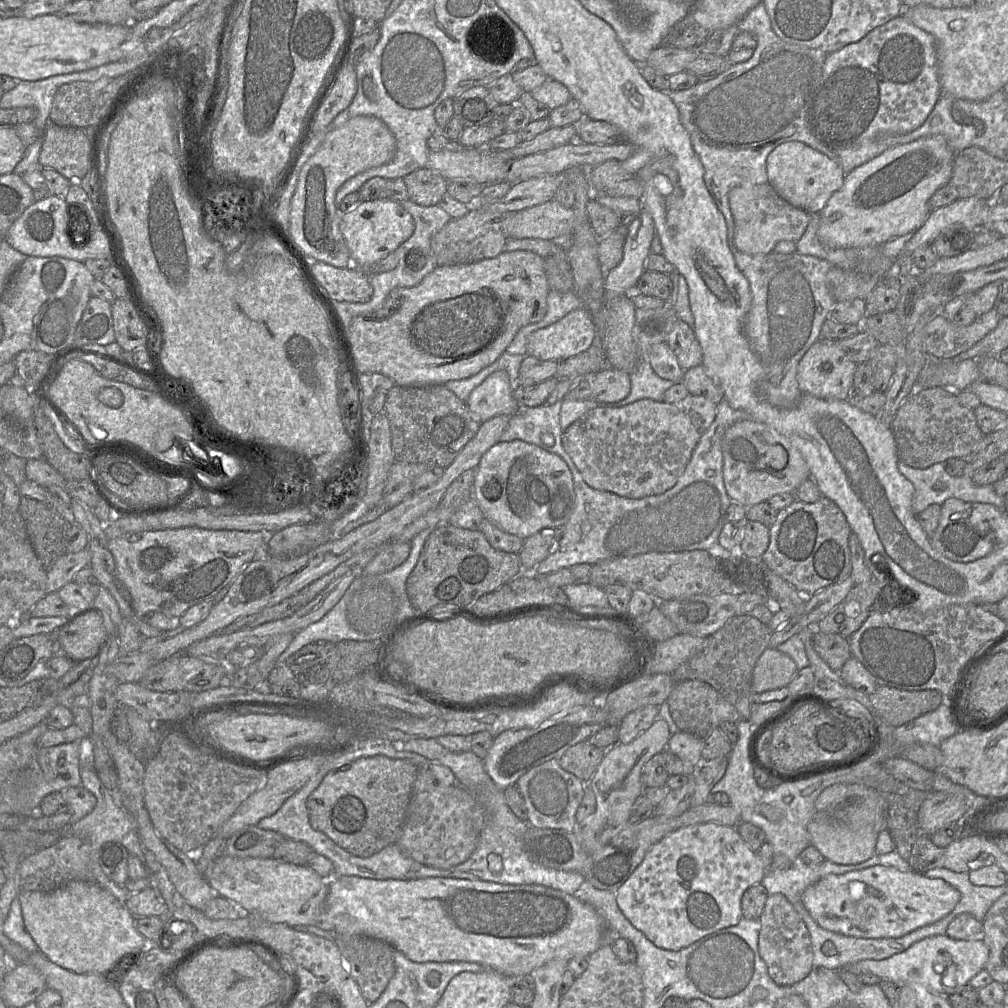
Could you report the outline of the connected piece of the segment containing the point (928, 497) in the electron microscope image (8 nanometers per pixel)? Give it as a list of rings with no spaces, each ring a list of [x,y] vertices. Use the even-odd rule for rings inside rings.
[[[898,459],[898,470],[914,486],[912,498],[912,509],[917,515],[925,510],[929,505],[942,505],[949,498],[956,498],[965,502],[978,502],[992,504],[1000,509],[1004,509],[1004,496],[998,495],[993,485],[977,485],[972,481],[971,476],[962,475],[960,477],[950,476],[945,470],[946,462],[934,464],[926,469],[912,468]]]

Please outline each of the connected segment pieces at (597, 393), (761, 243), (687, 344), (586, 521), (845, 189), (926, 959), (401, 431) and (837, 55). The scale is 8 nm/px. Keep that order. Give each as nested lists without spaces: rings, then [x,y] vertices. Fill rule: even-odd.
[[[606,366],[587,376],[592,390],[591,400],[598,403],[615,403],[623,400],[631,390],[631,379],[627,372]]]
[[[769,184],[734,187],[729,192],[729,204],[735,223],[735,246],[742,253],[749,255],[773,252],[780,241],[796,243],[810,220],[810,213],[789,204]]]
[[[677,319],[666,341],[685,371],[702,364],[702,350],[692,328]]]
[[[723,399],[716,407],[716,416],[712,424],[701,436],[676,484],[662,494],[626,498],[609,491],[594,489],[584,481],[562,445],[561,403],[521,407],[516,414],[511,415],[500,437],[500,442],[522,440],[558,455],[566,462],[573,476],[575,507],[569,520],[562,527],[558,549],[541,561],[532,574],[545,575],[577,564],[594,565],[609,559],[648,552],[716,552],[720,532],[727,522],[726,511],[732,502],[723,481],[721,442],[730,426],[750,419],[746,412],[731,408]],[[544,432],[554,436],[555,442],[552,446],[543,443],[541,436]]]
[[[943,135],[921,137],[906,144],[888,148],[869,162],[845,175],[844,184],[819,212],[818,238],[829,248],[881,246],[886,242],[915,232],[929,215],[928,201],[936,190],[949,183],[955,153]]]
[[[939,935],[924,938],[887,959],[861,960],[844,968],[856,975],[872,973],[897,985],[913,985],[947,998],[968,985],[985,968],[988,958],[989,948],[983,939],[954,940],[946,935]]]
[[[394,385],[387,392],[385,414],[389,420],[391,430],[391,444],[395,462],[410,464],[426,464],[429,466],[448,467],[474,437],[480,424],[475,421],[464,401],[459,399],[444,385],[430,385],[424,387],[404,387]]]
[[[898,15],[858,42],[827,55],[807,119],[821,142],[833,150],[845,150],[880,135],[904,134],[919,128],[940,95],[934,37]]]

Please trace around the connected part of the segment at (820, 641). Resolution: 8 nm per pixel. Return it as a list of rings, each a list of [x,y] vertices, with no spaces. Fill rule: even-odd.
[[[815,630],[813,646],[823,661],[836,672],[839,672],[845,662],[852,657],[849,639],[840,634]]]

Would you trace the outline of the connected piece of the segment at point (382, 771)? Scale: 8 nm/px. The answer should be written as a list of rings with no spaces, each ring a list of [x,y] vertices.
[[[384,755],[358,758],[340,768],[331,770],[307,800],[311,827],[329,837],[336,845],[352,855],[366,858],[397,842],[418,768],[406,759]]]

